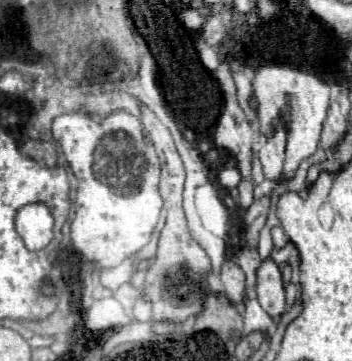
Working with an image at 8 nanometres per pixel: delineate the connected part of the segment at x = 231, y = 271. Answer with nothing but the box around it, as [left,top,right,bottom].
[221,260,245,306]

